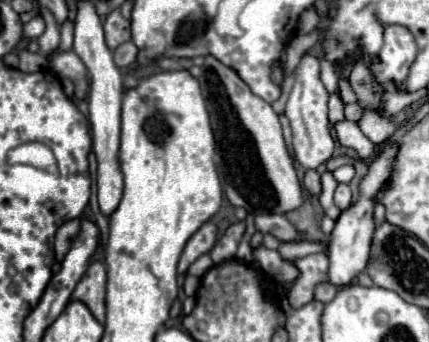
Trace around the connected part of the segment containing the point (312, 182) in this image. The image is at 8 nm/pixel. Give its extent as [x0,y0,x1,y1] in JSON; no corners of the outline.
[304,170,320,196]

